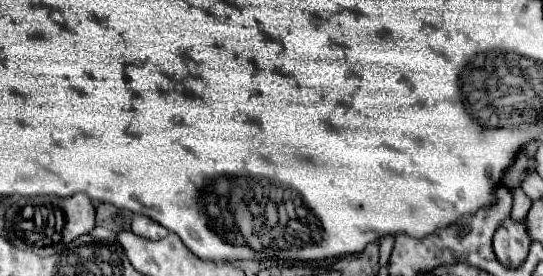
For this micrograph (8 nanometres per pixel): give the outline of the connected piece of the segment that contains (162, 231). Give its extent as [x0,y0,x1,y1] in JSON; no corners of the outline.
[132,214,168,240]

